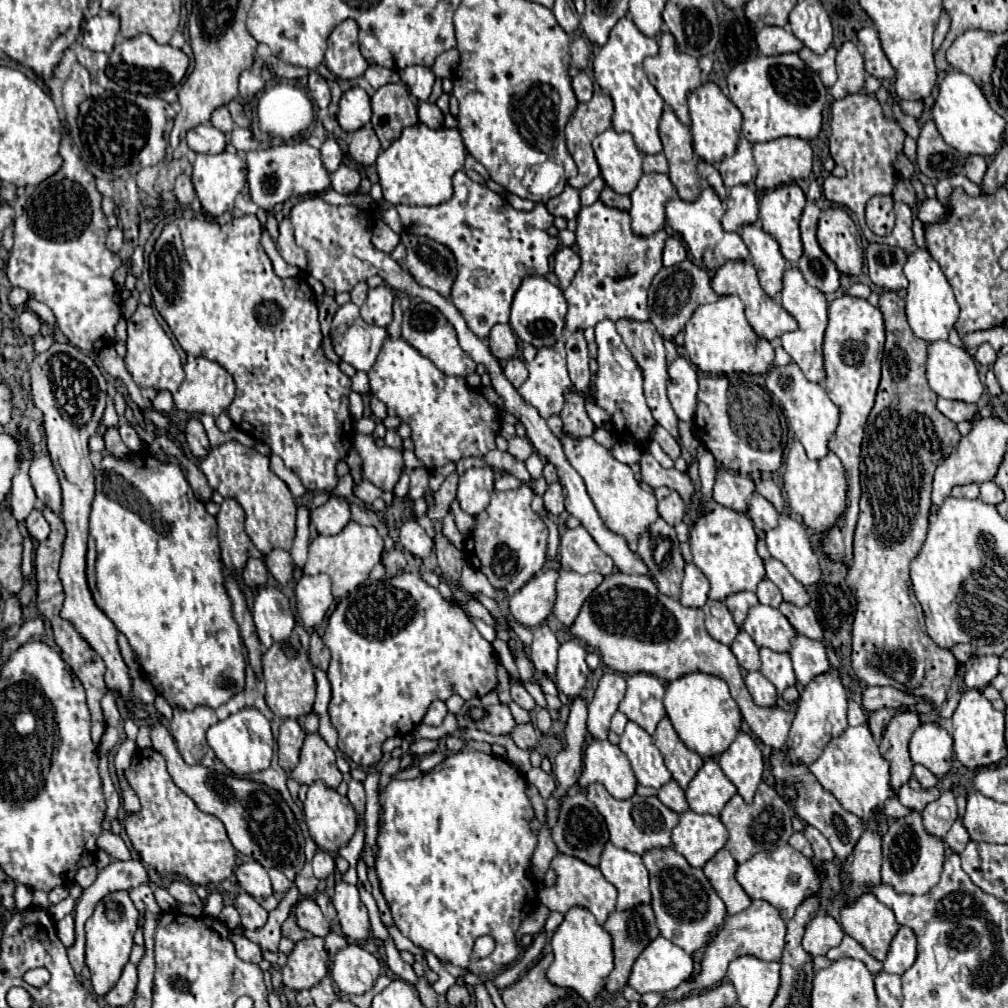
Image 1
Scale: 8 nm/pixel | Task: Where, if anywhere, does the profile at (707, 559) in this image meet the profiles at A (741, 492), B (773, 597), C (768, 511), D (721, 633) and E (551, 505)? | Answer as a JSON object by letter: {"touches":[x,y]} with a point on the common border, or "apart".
{"A":{"touches":[719,501]},"B":{"touches":[759,583]},"C":{"touches":[752,521]},"D":{"touches":[715,599]},"E":"apart"}

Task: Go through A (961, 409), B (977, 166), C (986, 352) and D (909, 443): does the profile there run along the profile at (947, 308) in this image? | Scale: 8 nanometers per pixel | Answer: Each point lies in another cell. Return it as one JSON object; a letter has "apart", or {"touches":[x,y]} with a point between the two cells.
{"A":"apart","B":"apart","C":"apart","D":{"touches":[909,323]}}

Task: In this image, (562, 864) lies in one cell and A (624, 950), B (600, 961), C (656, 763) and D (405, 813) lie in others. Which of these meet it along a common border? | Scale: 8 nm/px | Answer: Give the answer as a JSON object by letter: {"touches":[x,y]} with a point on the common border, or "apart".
{"A":{"touches":[607,917]},"B":{"touches":[589,910]},"C":"apart","D":{"touches":[538,895]}}

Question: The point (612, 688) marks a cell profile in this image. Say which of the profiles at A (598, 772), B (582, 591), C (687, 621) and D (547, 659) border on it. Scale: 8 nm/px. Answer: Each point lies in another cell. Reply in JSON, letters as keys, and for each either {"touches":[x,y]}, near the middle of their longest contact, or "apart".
{"A":{"touches":[596,738]},"B":"apart","C":{"touches":[616,671]},"D":"apart"}

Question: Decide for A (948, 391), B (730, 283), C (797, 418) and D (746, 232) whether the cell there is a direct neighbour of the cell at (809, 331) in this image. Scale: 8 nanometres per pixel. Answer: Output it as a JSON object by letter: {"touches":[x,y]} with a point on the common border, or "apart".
{"A":"apart","B":{"touches":[791,316]},"C":{"touches":[804,374]},"D":{"touches":[781,281]}}

